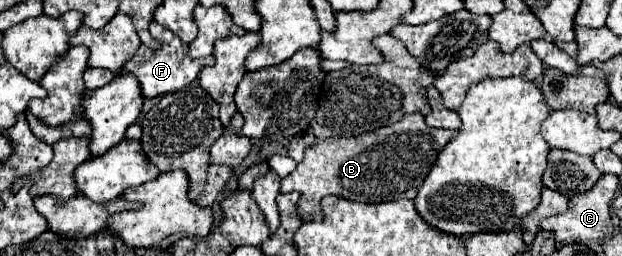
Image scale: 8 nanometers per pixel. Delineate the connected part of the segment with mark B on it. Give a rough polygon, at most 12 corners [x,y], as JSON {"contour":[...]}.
{"contour":[[421,114],[329,138],[281,180],[299,204],[411,200],[455,130]]}

